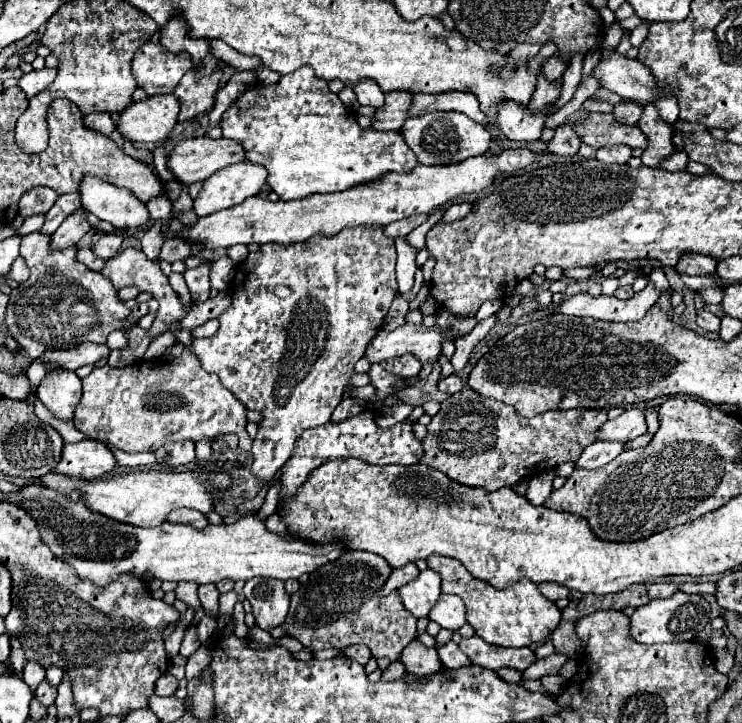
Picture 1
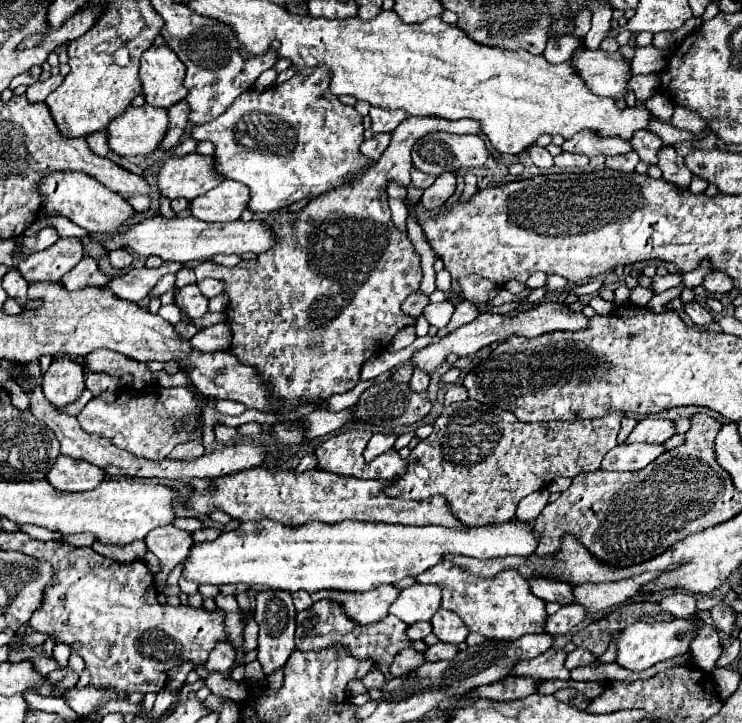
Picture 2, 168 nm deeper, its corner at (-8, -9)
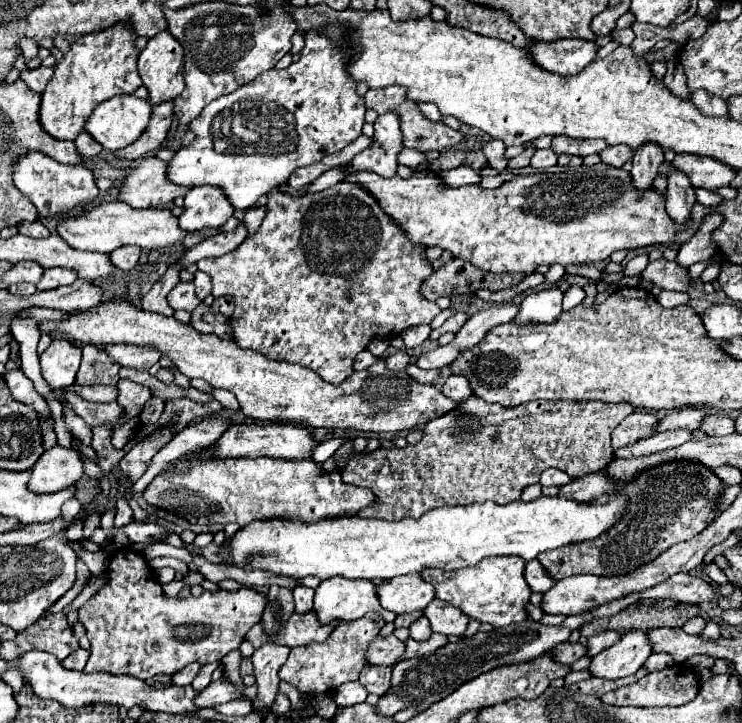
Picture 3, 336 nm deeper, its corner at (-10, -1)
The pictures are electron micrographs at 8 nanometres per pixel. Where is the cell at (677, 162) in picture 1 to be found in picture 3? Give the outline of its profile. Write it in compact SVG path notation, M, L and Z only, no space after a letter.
M696 188L696 198L698 198L698 204L702 206L718 206L718 202L722 202L722 198L716 192L702 190L702 188Z

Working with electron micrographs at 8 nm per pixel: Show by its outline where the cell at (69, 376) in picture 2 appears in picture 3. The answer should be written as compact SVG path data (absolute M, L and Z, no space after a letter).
M54 338L52 344L40 354L42 376L52 390L72 386L78 366L80 366L80 348L64 338Z

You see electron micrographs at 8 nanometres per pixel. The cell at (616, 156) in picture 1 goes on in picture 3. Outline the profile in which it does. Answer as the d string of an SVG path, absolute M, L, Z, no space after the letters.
M608 146L600 152L600 160L614 168L622 168L630 158L632 158L632 154L630 154L630 150L626 150L626 146Z

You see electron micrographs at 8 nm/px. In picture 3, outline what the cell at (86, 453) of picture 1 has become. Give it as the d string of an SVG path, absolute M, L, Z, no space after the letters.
M56 444L46 450L32 468L28 490L34 494L52 494L64 490L84 476L82 460L76 450L62 448Z

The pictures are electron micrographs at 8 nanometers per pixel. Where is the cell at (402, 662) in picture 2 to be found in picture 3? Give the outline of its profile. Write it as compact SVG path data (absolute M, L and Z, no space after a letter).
M394 634L376 636L366 650L366 660L368 660L368 664L392 666L402 656L402 646L404 646L404 642L400 642Z

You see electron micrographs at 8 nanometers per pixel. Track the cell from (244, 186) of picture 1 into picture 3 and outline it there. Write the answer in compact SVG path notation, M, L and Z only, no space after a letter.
M200 186L192 188L184 196L184 210L178 216L178 226L186 232L218 228L232 214L234 208L226 202L226 198L222 198L222 190L214 190L214 186Z

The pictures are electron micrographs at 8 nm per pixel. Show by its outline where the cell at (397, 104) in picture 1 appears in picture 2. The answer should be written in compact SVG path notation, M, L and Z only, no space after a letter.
M374 134L370 140L366 140L366 142L362 144L364 156L368 156L368 158L372 158L372 160L380 158L380 154L388 148L390 138L392 138L392 134Z

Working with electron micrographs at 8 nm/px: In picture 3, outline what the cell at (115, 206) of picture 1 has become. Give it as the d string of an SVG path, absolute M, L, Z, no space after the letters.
M30 152L26 156L20 156L18 162L14 164L12 180L14 180L14 186L22 194L26 194L30 198L30 202L38 208L40 216L68 214L76 206L84 206L84 204L92 202L100 192L94 184L94 176L90 170L86 170L84 166L60 164L42 152Z

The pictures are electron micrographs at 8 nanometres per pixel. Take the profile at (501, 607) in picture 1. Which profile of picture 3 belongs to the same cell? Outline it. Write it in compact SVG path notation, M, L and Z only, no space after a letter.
M492 556L484 558L478 566L456 570L454 574L442 570L422 570L420 576L436 588L436 598L454 604L470 618L502 628L528 618L524 606L528 604L530 588L524 580L524 564L526 562L518 556Z

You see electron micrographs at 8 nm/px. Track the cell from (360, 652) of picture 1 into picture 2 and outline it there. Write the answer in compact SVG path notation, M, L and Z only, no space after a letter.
M374 664L374 666L370 668L370 672L362 678L362 682L364 682L366 690L372 690L372 688L382 688L382 684L384 684L384 674L382 674L382 672L380 672L380 668Z

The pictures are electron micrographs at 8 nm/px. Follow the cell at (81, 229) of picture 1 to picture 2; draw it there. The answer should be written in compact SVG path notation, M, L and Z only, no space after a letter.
M60 238L48 250L32 254L18 270L28 282L56 282L70 272L84 258L84 244L80 238Z

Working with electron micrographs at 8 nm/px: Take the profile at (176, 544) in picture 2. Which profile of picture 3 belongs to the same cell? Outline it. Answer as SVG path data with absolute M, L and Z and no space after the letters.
M130 522L126 526L120 528L130 542L142 542L142 544L150 544L156 536L160 536L164 532L162 526L152 524L152 522Z

